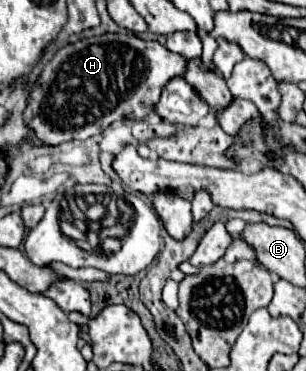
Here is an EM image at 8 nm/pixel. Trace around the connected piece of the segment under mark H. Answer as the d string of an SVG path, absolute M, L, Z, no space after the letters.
M106 33L100 37L80 39L62 47L54 59L44 67L36 85L40 85L40 105L32 109L32 97L28 101L28 109L24 113L26 125L30 129L30 139L46 145L58 145L70 139L88 139L92 135L100 135L110 123L120 119L144 119L154 105L158 103L158 95L162 87L174 79L184 77L186 59L182 55L168 51L158 41L144 41L134 33Z

